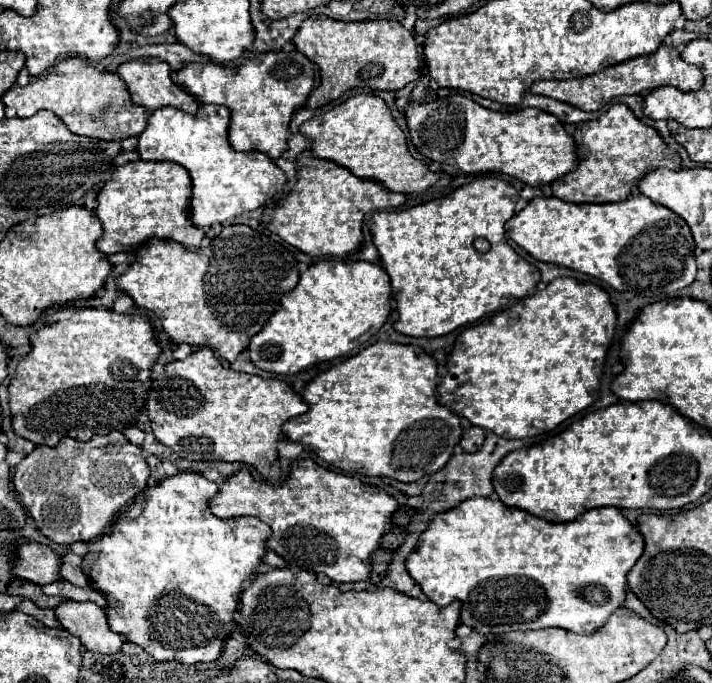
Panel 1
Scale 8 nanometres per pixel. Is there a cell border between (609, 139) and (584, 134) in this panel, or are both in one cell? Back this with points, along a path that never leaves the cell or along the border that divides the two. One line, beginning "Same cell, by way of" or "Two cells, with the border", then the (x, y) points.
Same cell, by way of (592, 131)

